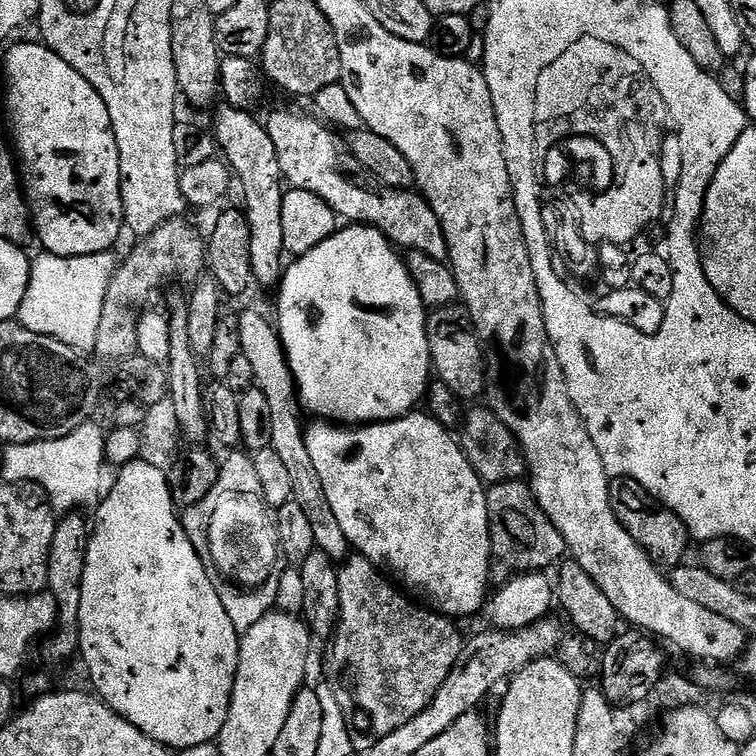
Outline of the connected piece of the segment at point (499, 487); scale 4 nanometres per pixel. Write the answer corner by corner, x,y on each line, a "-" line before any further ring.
523,479
507,480
501,484
491,485
487,489
488,493
488,515
492,520
492,580
504,582
509,578
523,574
525,572
540,572
548,570
551,564
559,565
565,559
566,549
562,534
550,522
550,518
536,501
536,495
532,493
531,487

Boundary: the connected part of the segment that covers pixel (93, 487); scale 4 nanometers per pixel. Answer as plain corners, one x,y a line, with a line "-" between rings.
89,422
66,434
66,438
7,445
3,449
3,479
8,482
31,482
37,488
43,488
53,509
60,514
84,510
87,504
99,505
102,499
100,475
106,469
105,435
105,429
100,429
96,422

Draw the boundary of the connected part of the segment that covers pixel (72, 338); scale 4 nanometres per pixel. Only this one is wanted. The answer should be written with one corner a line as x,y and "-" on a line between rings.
107,251
89,256
40,254
40,257
35,257
32,260
32,273
26,290
26,298
22,298
22,306
18,313
19,324
34,334
52,336
58,342
62,342
65,348
95,349
98,338
98,322
102,322
102,302
106,302
106,290
118,267
118,260
115,260
112,255
111,251

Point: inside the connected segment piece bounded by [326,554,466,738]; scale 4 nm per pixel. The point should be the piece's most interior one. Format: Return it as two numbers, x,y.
399,654

